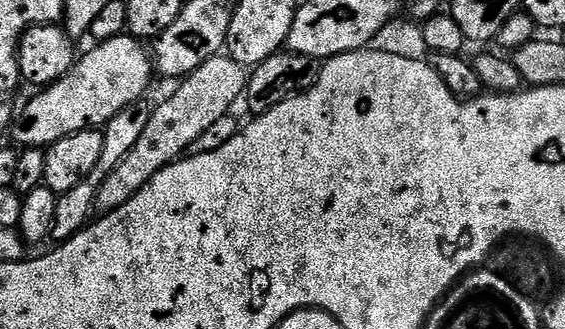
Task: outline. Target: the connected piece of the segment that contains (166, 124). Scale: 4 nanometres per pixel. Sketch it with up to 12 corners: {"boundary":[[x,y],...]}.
{"boundary":[[220,55],[151,111],[133,151],[101,183],[106,215],[186,154],[247,92]]}

